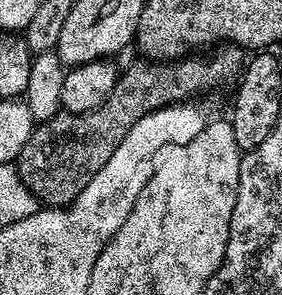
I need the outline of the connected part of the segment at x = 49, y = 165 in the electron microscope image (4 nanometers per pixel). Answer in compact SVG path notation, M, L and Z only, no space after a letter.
M227 43L216 48L211 55L208 61L203 55L167 59L162 63L155 59L139 59L136 65L120 72L105 103L101 103L101 107L97 107L92 113L60 111L48 121L38 122L17 162L19 177L27 185L29 192L47 207L70 205L77 199L77 195L81 195L81 191L85 191L91 180L87 173L67 173L67 169L94 169L97 172L95 145L111 145L115 137L125 139L129 127L133 127L137 119L145 119L145 115L166 105L178 105L181 101L198 98L198 93L215 89L218 85L225 84L230 77L235 79L240 76L245 64L245 53L240 46Z

